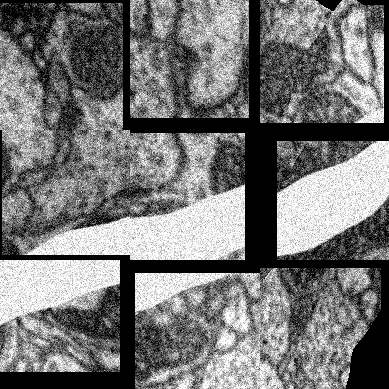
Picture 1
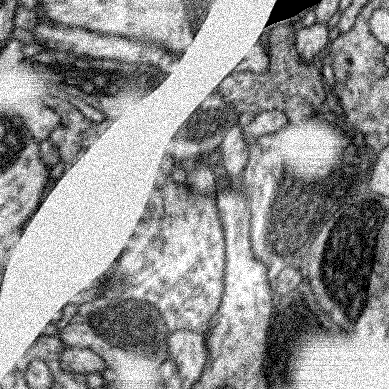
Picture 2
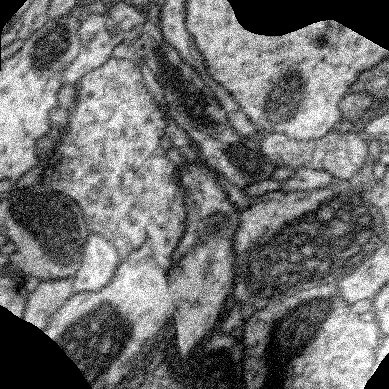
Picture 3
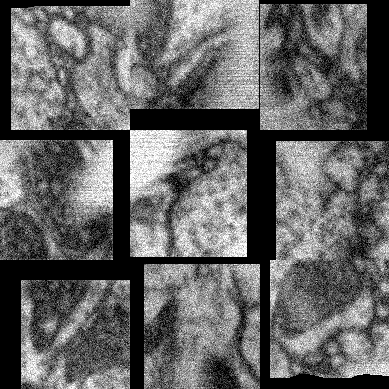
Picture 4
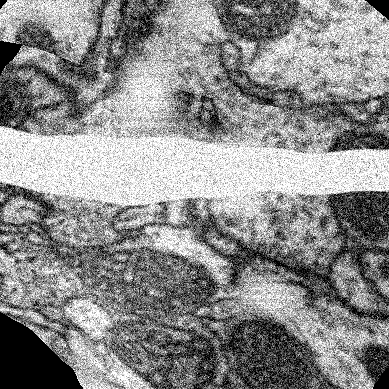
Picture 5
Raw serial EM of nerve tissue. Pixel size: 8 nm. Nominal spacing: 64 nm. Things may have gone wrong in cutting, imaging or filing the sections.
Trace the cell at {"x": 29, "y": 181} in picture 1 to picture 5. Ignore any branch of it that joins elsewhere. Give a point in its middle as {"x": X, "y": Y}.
{"x": 231, "y": 54}

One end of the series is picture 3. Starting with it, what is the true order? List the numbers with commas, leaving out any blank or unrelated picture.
3, 4, 2, 5, 1

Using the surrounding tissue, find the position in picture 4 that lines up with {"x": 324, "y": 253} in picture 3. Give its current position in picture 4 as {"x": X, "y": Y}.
{"x": 54, "y": 185}

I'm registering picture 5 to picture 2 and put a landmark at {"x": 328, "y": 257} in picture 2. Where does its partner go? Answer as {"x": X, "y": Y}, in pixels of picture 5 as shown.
{"x": 182, "y": 339}

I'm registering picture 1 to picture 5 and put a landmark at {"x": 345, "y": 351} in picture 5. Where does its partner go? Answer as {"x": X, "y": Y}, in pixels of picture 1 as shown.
{"x": 218, "y": 11}

